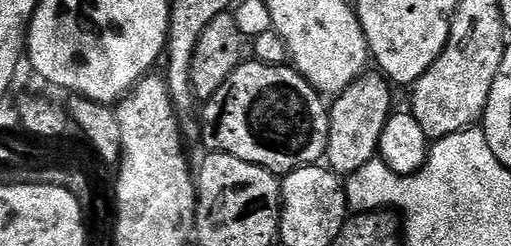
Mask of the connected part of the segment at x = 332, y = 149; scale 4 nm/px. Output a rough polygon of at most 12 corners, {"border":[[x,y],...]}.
{"border":[[382,74],[354,79],[329,107],[325,163],[340,177],[378,156],[393,114]]}

